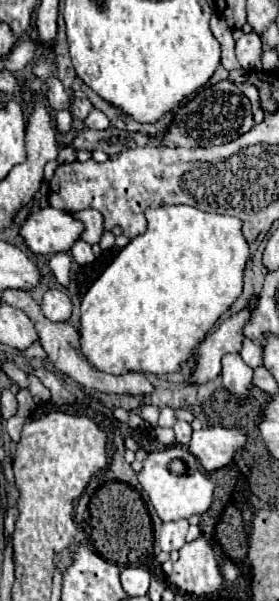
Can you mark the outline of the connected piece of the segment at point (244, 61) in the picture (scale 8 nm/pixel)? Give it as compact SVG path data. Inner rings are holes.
M255 32L243 34L235 44L235 52L243 70L261 70L261 38Z

